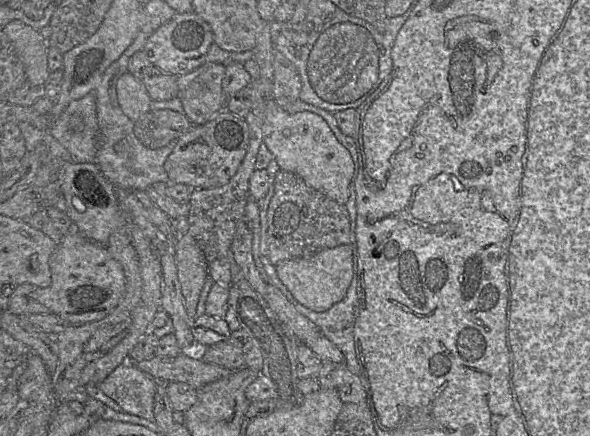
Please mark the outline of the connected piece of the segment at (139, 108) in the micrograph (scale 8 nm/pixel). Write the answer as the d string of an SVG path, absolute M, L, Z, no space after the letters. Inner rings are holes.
M130 72L124 73L118 79L116 89L120 108L134 122L151 110L152 99L145 85Z

